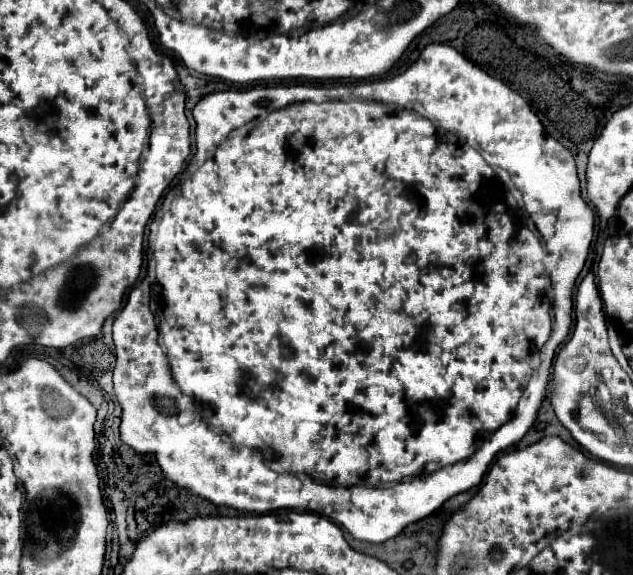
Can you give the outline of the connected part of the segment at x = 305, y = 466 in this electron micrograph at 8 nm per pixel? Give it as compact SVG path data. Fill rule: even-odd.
M429 44L429 46L427 46L427 48L425 48L425 50L423 50L423 54L421 54L421 56L419 56L419 60L417 60L417 62L415 62L415 64L411 64L411 66L409 66L409 68L407 68L407 70L405 70L405 72L403 72L403 74L399 74L399 76L395 76L395 78L381 78L381 79L379 79L379 80L372 80L372 82L371 82L371 81L367 81L367 80L366 80L366 81L363 81L363 82L360 82L360 83L356 83L356 84L355 84L355 85L336 85L336 86L333 86L333 87L332 87L332 100L329 100L329 102L321 102L321 100L323 100L323 88L315 88L315 86L257 86L257 88L251 88L251 90L245 90L245 92L239 92L239 90L232 90L232 89L229 89L229 90L225 90L225 92L215 92L215 94L209 94L209 96L205 96L205 98L203 98L203 100L201 100L201 102L199 102L199 104L197 104L197 106L195 106L195 108L193 108L193 118L195 118L195 122L197 122L197 130L195 130L195 142L197 142L197 152L195 152L195 156L193 156L193 158L191 158L191 162L189 162L189 166L187 166L187 167L186 167L186 169L185 169L185 171L184 171L184 172L183 172L183 176L182 176L182 177L181 177L181 179L180 179L180 181L179 181L179 183L178 183L178 184L176 184L176 185L175 185L175 186L173 186L173 187L172 187L172 189L171 189L171 190L170 190L170 191L168 191L168 192L167 192L167 193L166 193L166 194L165 194L165 196L164 196L164 197L163 197L163 199L162 199L162 202L164 202L164 203L162 203L162 204L161 204L161 205L160 205L160 206L159 206L159 207L158 207L158 209L157 209L157 210L156 210L156 211L155 211L155 213L154 213L154 216L153 216L153 219L152 219L152 221L151 221L151 223L150 223L150 224L149 224L149 234L148 234L148 246L149 246L149 247L148 247L148 249L149 249L149 252L148 252L148 253L147 253L147 256L148 256L148 254L149 254L149 256L150 256L150 257L151 257L151 258L152 258L152 257L153 257L153 259L154 259L154 260L147 260L147 265L148 265L148 272L147 272L147 274L146 274L146 276L145 276L145 277L144 277L144 279L143 279L143 282L141 282L141 284L137 284L137 286L135 286L135 288L133 288L133 290L131 290L131 292L129 292L129 296L127 296L127 302L125 302L125 306L123 306L123 308L121 308L121 310L119 310L119 312L117 312L117 316L115 316L115 320L113 320L113 342L115 342L115 354L117 354L117 362L115 362L115 368L113 368L113 386L115 386L115 398L117 398L117 402L119 402L119 404L121 404L121 408L123 408L123 416L121 416L121 440L123 440L123 442L125 442L125 444L127 444L127 446L131 446L131 448L133 448L133 450L135 450L135 452L139 452L139 454L149 454L149 452L153 452L153 454L155 454L155 456L157 456L157 464L159 464L159 466L161 466L161 470L163 470L163 474L165 474L165 476L167 476L167 478L169 478L169 480L173 480L173 482L175 482L175 484L177 484L177 486L179 486L179 488L185 488L185 490L189 490L189 492L191 492L191 494L195 494L195 496L201 496L201 498L205 498L205 500L209 500L209 502L213 502L213 504L217 504L217 506L229 506L229 508L235 508L235 510L241 510L241 512L257 512L257 514L265 514L265 512L271 512L271 510L279 510L279 508L289 508L289 510L297 510L297 512L309 512L309 510L311 510L311 512L317 512L317 514L323 514L323 516L327 516L327 518L329 518L329 520L333 520L333 522L337 522L337 524L339 524L339 526L343 526L343 528L345 528L345 530L347 530L347 532L349 532L349 534L351 534L351 536L353 536L353 538L355 538L355 540L359 540L359 542L371 542L371 544L379 544L379 542L385 542L385 540L389 540L389 538L395 538L395 536L397 536L397 534L399 534L399 532L401 532L401 528L403 528L403 526L405 526L405 524L411 524L411 522L417 522L417 520L423 520L423 518L425 518L425 516L429 516L429 514L433 514L433 512L435 512L435 510L437 510L437 508L439 508L439 506L441 506L441 504L443 504L443 502L445 502L445 500L449 500L449 498L451 498L451 496L455 496L455 494L459 494L459 492L465 492L465 490L469 490L469 488L473 488L473 486L477 486L477 484L479 484L479 482L481 482L481 478L483 478L483 474L485 474L485 472L487 472L487 468L489 468L489 466L491 466L491 462L493 462L493 458L495 458L495 456L497 456L497 454L499 454L499 452L503 452L503 450L505 450L505 448L509 448L509 446L513 446L513 444L517 444L517 442L519 442L519 440L521 440L521 438L523 438L523 436L525 436L525 434L527 434L527 430L529 430L529 426L531 426L531 424L533 424L533 420L536 420L536 417L537 417L537 410L539 410L539 406L541 406L541 402L543 402L543 400L544 400L544 399L545 399L545 397L546 397L546 394L547 394L547 392L546 392L546 391L547 391L547 386L548 386L548 383L549 383L549 380L550 380L550 373L551 373L551 372L550 372L550 371L551 371L551 368L552 368L552 363L553 363L553 358L554 358L554 357L555 357L555 354L556 354L556 350L557 350L557 348L559 348L559 346L561 346L561 344L563 344L563 342L565 342L565 338L567 338L567 334L569 334L569 330L571 330L571 310L573 310L573 286L575 286L575 280L577 280L577 276L579 276L579 272L581 272L581 270L583 270L583 264L585 264L585 260L587 260L587 254L589 254L589 246L591 246L591 242L593 242L593 222L595 222L595 216L593 216L593 210L591 210L591 206L587 206L587 202L585 202L585 200L583 200L583 198L581 198L581 188L579 188L579 178L577 178L577 170L575 170L575 160L573 160L573 154L571 154L571 152L569 152L569 150L567 150L567 148L565 148L565 146L561 146L561 144L559 144L559 142L557 142L557 140L555 140L555 138L551 138L551 136L547 136L547 134L543 134L543 126L541 126L541 122L539 122L539 118L537 118L537 116L535 116L535 114L533 114L533 112L531 112L531 108L529 108L529 106L527 106L527 102L525 102L525 100L523 100L523 98L521 98L521 96L519 96L519 94L515 94L515 92L513 92L513 90L511 90L511 88L507 88L507 86L505 86L505 84L503 84L503 82L501 82L501 80L497 80L497 78L491 78L491 76L489 76L489 74L487 74L487 72L483 72L483 70L481 70L481 68L477 68L477 66L475 66L475 64L473 64L473 62L469 62L469 60L467 60L467 58L465 58L465 56L463 56L463 54L461 54L461 52L457 52L457 50L455 50L455 48L453 48L453 46L447 46L447 44ZM503 184L504 184L504 185L505 185L505 186L506 186L506 187L507 187L507 188L517 188L517 190L521 190L521 194L523 194L523 202L525 202L525 210L526 210L526 212L527 212L527 213L528 213L528 218L527 218L527 219L526 219L526 221L527 221L527 222L525 222L525 224L523 224L523 222L521 222L521 218L519 218L519 206L517 206L517 200L515 200L515 198L513 198L513 196L511 196L511 194L509 194L509 190L507 190L507 188L505 188L505 186L503 186ZM529 222L535 222L535 223L534 223L534 225L535 225L535 229L536 229L536 226L537 226L537 230L539 230L539 234L541 234L541 238L543 238L543 242L545 242L545 244L543 244L543 243L542 243L542 242L541 242L541 238L540 238L540 236L539 236L539 235L538 235L538 234L536 234L536 236L535 236L535 234L533 234L533 232L531 232L531 230L529 230L529 229L530 229L530 228L529 228L529 224L528 224L528 226L527 226L527 223L529 223ZM159 289L161 289L161 296L159 296L159 302L161 302L161 308L159 308L159 312L161 312L161 322L159 322L159 330L161 330L161 336L163 336L163 340L165 340L165 344L164 344L164 347L163 347L163 346L162 346L162 344L160 344L160 339L161 339L161 337L160 337L160 332L158 332L158 330L157 330L157 326L156 326L156 322L155 322L155 316L154 316L154 314L153 314L153 313L152 313L152 311L151 311L151 310L150 310L150 307L149 307L149 303L151 303L151 302L152 302L152 298L153 298L153 297L152 297L152 295L156 295L156 292L157 292L157 291L156 291L156 290L159 290ZM537 352L539 352L539 356L540 356L540 360L541 360L541 363L540 363L540 365L539 365L539 367L538 367L538 368L539 368L539 372L536 372L536 371L537 371L537 370L538 370L538 368L537 368L537 369L536 369L536 370L535 370L535 371L534 371L534 372L533 372L533 366L531 366L531 362L533 362L533 356L535 356L535 354L537 354Z

